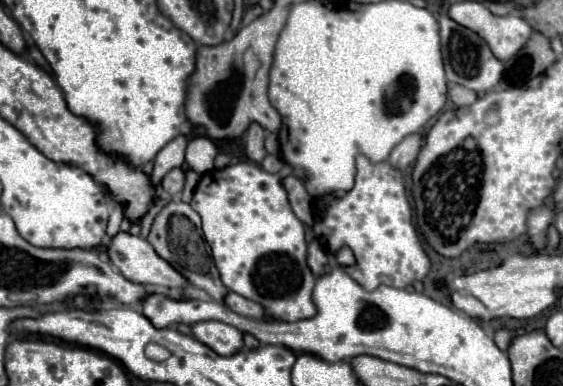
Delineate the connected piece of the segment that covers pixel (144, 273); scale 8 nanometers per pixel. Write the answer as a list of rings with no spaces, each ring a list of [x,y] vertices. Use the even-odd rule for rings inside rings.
[[[118,232],[108,242],[108,256],[130,282],[168,290],[184,290],[188,286],[188,280],[178,270],[172,270],[172,266],[168,266],[168,262],[140,236]]]

